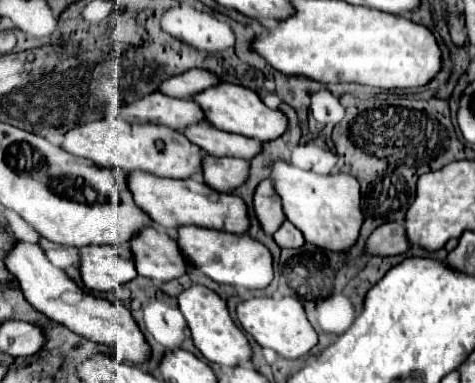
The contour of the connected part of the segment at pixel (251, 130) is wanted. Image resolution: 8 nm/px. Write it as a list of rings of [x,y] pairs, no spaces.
[[[230,82],[214,84],[214,86],[194,94],[192,102],[196,102],[202,108],[206,122],[216,126],[218,130],[242,134],[242,136],[248,136],[248,138],[256,138],[260,142],[274,140],[274,138],[282,136],[286,132],[286,126],[288,126],[288,120],[280,110],[270,110],[258,98],[258,94],[254,90],[240,86],[240,84],[230,84]]]

